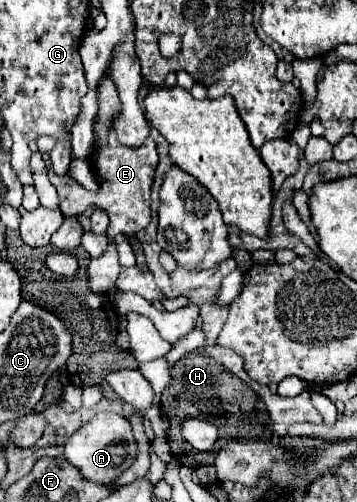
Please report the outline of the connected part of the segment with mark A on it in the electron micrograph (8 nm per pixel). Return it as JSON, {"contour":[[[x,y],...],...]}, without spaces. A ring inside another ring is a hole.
{"contour":[[[100,412],[90,422],[80,426],[64,446],[64,458],[74,464],[84,478],[110,484],[118,478],[138,456],[138,442],[134,438],[128,418],[114,412]]]}

